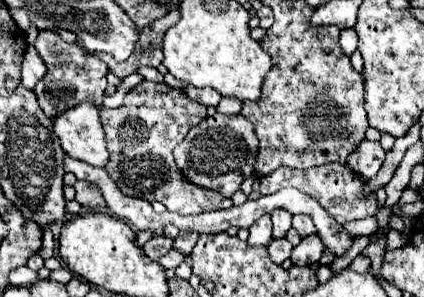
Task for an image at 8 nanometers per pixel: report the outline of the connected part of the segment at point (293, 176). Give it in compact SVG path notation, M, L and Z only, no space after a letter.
M327 163L327 165L319 165L319 167L311 167L311 169L291 169L291 167L279 167L277 171L265 175L261 179L261 195L271 195L275 191L279 191L281 187L295 187L299 191L305 191L307 195L313 195L313 199L317 199L321 203L321 207L333 217L337 219L337 223L349 223L349 221L357 221L369 215L377 215L379 211L379 203L377 203L377 195L363 193L363 185L365 179L361 179L361 175L357 175L355 171L349 171L347 165L343 163Z

